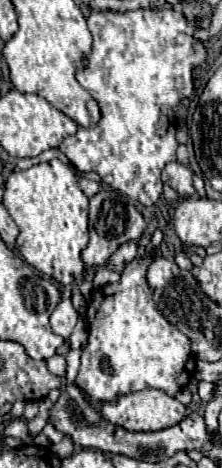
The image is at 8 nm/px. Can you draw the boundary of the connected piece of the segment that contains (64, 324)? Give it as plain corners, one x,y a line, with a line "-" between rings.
62,299
60,305
54,309
52,317
50,317
50,327
56,335
64,337
64,345
58,349
58,355
66,355
68,349
70,349
70,335
74,331
74,325
76,325
76,319
78,319
78,313
76,309
72,307
72,301
70,299

